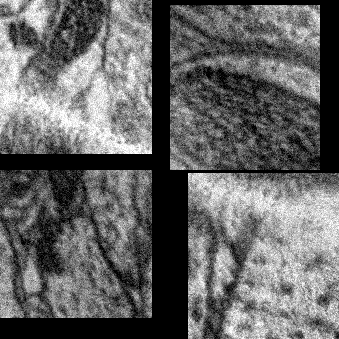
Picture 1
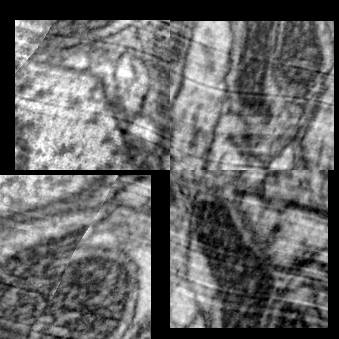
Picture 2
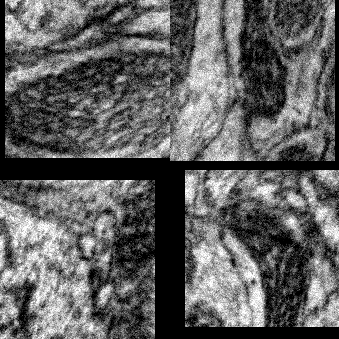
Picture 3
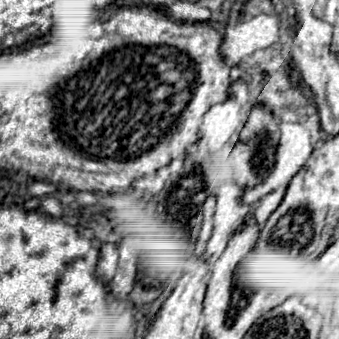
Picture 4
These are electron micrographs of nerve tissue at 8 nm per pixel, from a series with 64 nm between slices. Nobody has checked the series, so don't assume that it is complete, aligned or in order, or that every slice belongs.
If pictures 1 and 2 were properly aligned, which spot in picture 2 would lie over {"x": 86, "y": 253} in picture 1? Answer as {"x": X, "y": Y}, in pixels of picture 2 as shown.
{"x": 227, "y": 144}

